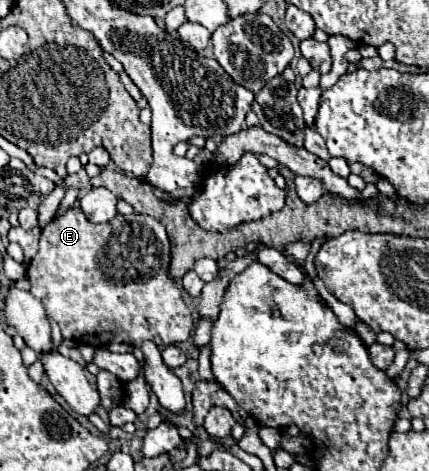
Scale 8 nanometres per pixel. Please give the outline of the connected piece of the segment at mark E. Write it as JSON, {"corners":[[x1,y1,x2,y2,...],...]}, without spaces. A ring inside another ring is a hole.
{"corners":[[71,207,63,213,57,213,55,219,41,231,41,239,39,239,39,251,37,255,31,259,29,263,29,271,27,277,31,281,31,293,45,305,47,317,57,321,61,327,61,333,65,339,71,339,79,345,91,345,91,347,107,347,111,343,127,343,131,347,141,347,143,341,153,341,157,343,157,347,165,347,165,345,173,345,173,343,181,343,187,341,193,329,193,319,191,319,191,311,187,309,181,289,175,285,175,281,169,277,169,263,171,263,171,245,169,245,169,237,165,227,149,217,149,215,139,215,139,213,131,213,131,215,117,215,113,221,109,223,89,223,87,217,81,213,79,207]]}

